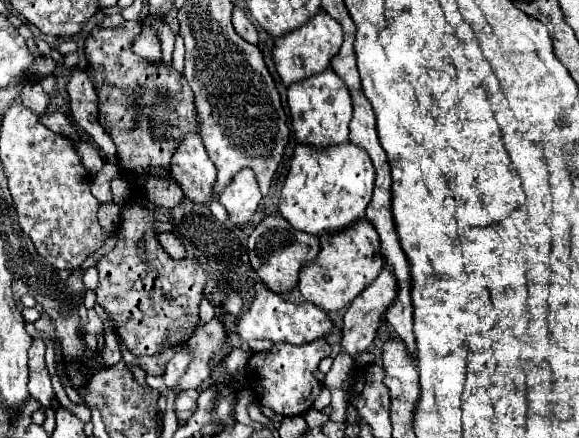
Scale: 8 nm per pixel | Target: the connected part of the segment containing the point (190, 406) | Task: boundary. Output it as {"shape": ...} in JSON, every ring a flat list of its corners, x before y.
{"shape":[[184,394,176,396,176,414,178,418,188,420,196,412,196,402,184,402]]}

